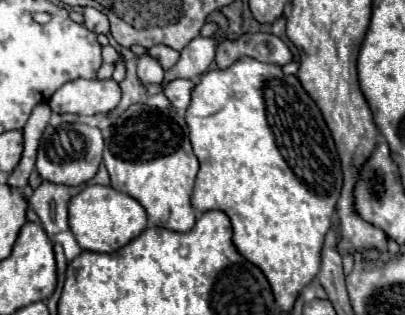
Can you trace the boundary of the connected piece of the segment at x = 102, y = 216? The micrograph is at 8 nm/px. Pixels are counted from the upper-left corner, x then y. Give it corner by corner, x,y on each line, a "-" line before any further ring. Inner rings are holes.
86,186
68,206
70,230
82,250
116,252
146,228
146,210
128,194
120,194
110,186

